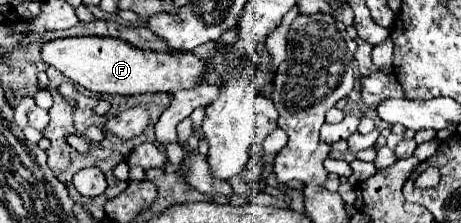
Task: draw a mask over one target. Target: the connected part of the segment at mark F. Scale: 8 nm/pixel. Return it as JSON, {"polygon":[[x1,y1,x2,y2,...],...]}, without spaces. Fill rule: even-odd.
{"polygon":[[54,38,42,46,42,58,48,66,62,72,72,84,90,92,108,94,142,94,142,92,176,92,180,88,198,86,204,74,202,60,192,54,162,54,142,52,116,38]]}

